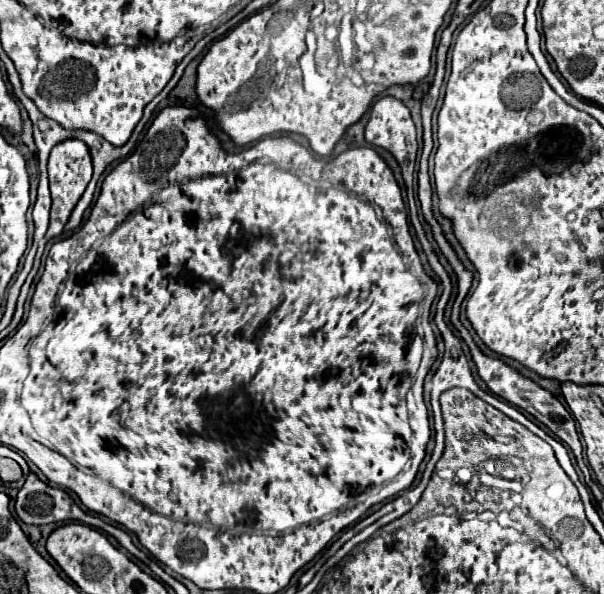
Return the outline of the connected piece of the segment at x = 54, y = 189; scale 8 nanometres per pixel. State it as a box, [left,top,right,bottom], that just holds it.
[47,140,93,238]

